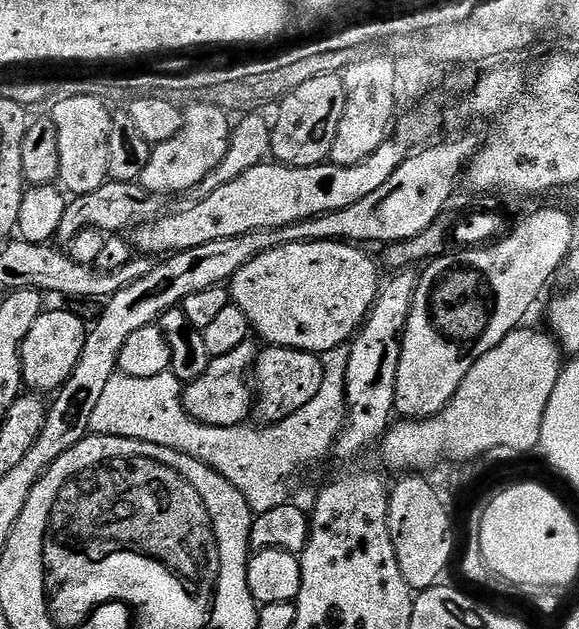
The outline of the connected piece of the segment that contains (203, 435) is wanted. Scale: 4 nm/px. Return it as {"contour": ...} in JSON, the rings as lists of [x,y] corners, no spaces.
{"contour":[[[343,345],[326,352],[322,356],[324,364],[324,379],[320,385],[320,391],[306,404],[306,408],[298,408],[294,416],[290,416],[281,422],[261,425],[261,430],[255,430],[249,424],[238,426],[211,426],[194,420],[184,407],[182,397],[182,383],[170,372],[150,376],[149,378],[135,378],[117,372],[110,384],[102,392],[98,405],[94,407],[94,413],[90,419],[90,431],[92,434],[102,436],[118,436],[119,438],[133,438],[139,442],[158,444],[162,448],[170,448],[206,464],[209,471],[220,474],[238,492],[242,492],[247,509],[261,514],[270,512],[270,508],[278,508],[289,501],[288,493],[292,490],[292,481],[299,476],[300,470],[315,464],[319,458],[333,453],[336,438],[342,432],[345,422],[348,420],[348,405],[346,404],[346,364],[348,363],[348,346]]]}

